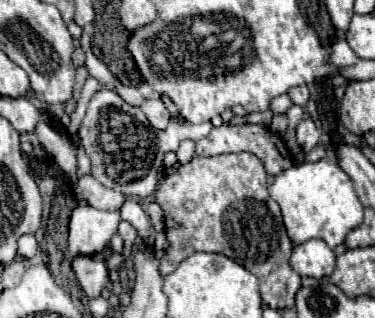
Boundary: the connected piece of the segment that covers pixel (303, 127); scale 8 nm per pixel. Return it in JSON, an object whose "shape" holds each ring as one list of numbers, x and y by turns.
{"shape":[[308,117,308,119,302,119,296,127,296,141,298,145,304,149,304,151,312,151,318,143,320,143,320,131,316,129,314,121]]}

